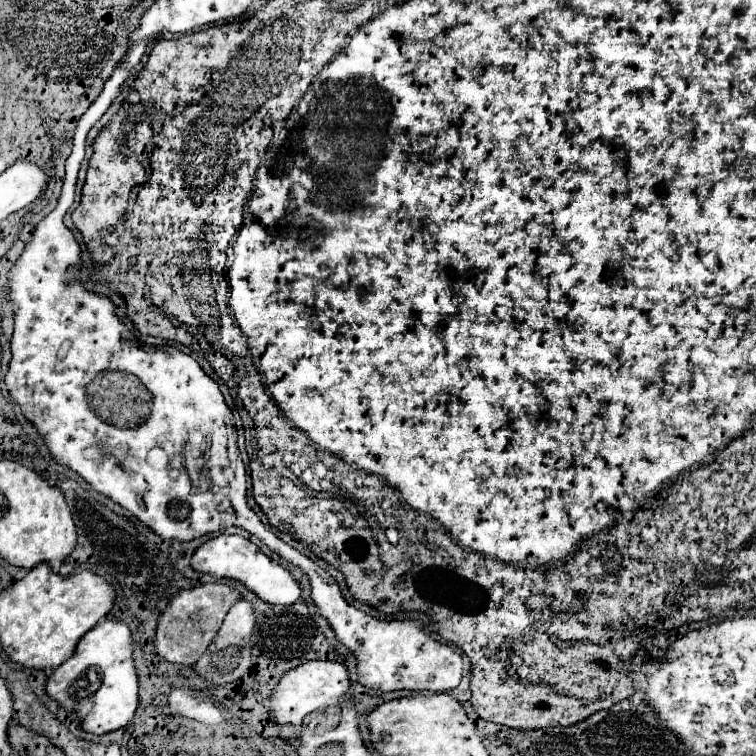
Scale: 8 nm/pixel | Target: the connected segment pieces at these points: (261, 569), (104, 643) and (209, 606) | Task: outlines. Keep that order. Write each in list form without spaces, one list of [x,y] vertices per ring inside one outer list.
[[[218,535],[206,541],[202,547],[196,549],[192,555],[192,569],[198,573],[208,573],[216,579],[236,579],[246,585],[252,593],[256,593],[264,603],[270,605],[292,605],[300,599],[302,589],[298,581],[286,571],[282,565],[260,553],[260,549],[242,535]]]
[[[102,619],[90,633],[86,633],[68,661],[54,669],[44,691],[64,711],[78,717],[80,729],[92,735],[106,735],[124,729],[138,707],[138,677],[132,661],[132,633],[126,623],[116,619]]]
[[[206,583],[180,591],[168,601],[166,609],[158,617],[158,627],[154,635],[156,653],[170,663],[194,665],[198,657],[206,651],[206,645],[210,645],[210,641],[214,639],[214,633],[218,633],[228,609],[238,599],[240,593],[226,583]]]

